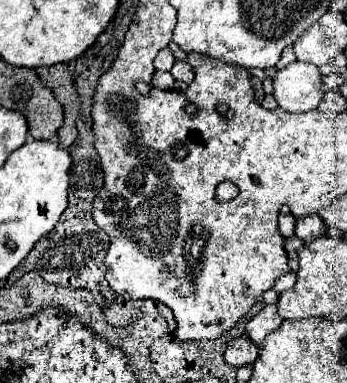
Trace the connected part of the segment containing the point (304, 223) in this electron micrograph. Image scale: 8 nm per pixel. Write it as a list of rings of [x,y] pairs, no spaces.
[[[317,213],[295,219],[295,235],[297,235],[299,239],[303,239],[305,243],[311,243],[313,239],[321,237],[325,231],[327,231],[327,229],[325,229],[325,225],[323,225],[323,221],[319,219]]]

